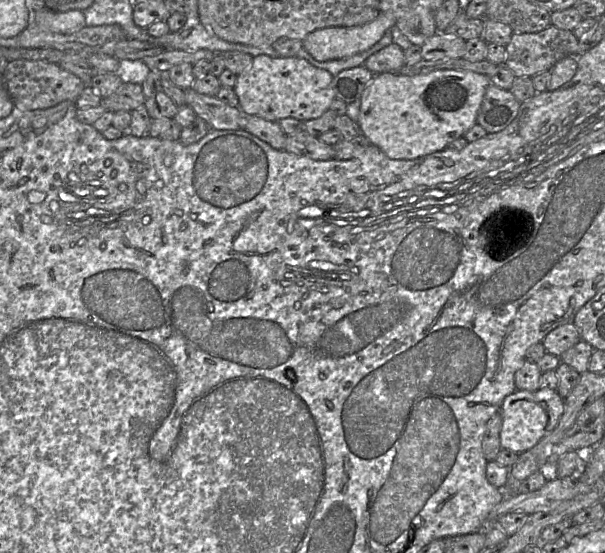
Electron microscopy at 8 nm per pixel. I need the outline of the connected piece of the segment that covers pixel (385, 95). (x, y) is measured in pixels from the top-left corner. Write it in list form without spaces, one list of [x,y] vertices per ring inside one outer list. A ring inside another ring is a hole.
[[[442,69],[420,75],[390,72],[377,74],[361,96],[358,118],[361,134],[391,159],[414,160],[443,151],[477,123],[477,116],[490,83],[489,76],[464,70]]]

